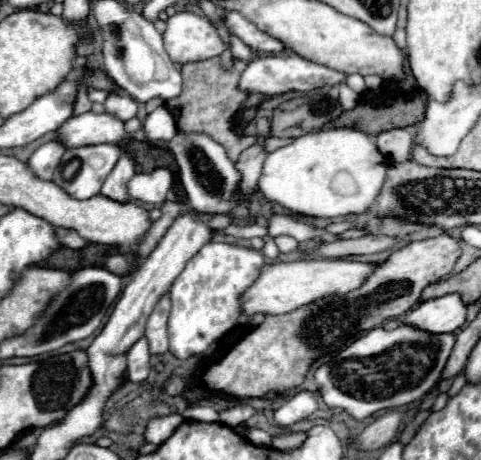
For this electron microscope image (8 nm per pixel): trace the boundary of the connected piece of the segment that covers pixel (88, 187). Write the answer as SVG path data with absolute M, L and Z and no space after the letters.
M92 144L70 148L54 172L54 182L74 198L92 198L118 162L122 150L116 144Z

